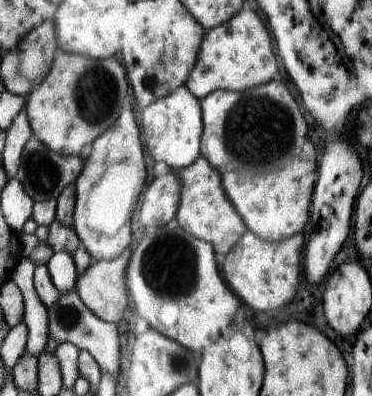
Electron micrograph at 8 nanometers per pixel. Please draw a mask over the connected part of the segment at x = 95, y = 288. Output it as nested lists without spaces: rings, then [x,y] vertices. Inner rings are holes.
[[[131,248],[116,258],[93,261],[92,264],[76,279],[76,292],[81,301],[97,316],[106,322],[118,323],[122,313],[131,307],[131,299],[126,286],[126,271],[132,254]]]

